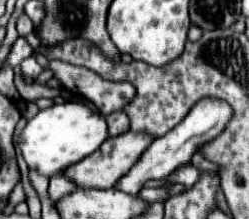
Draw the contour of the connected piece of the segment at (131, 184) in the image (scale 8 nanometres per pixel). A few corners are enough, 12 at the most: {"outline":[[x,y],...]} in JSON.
{"outline":[[201,99],[173,131],[153,141],[115,189],[137,195],[169,177],[225,131],[233,109]]}

